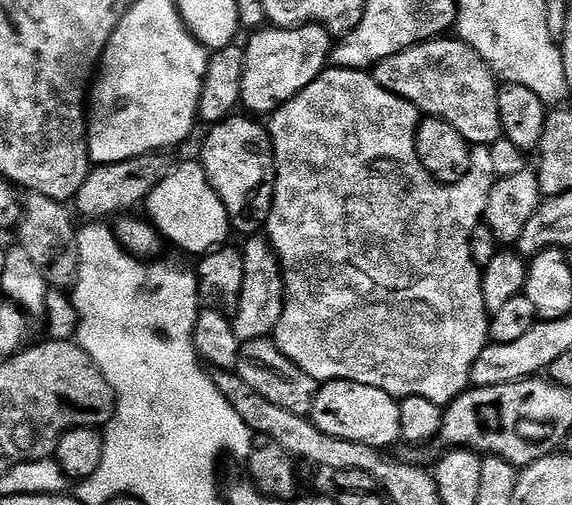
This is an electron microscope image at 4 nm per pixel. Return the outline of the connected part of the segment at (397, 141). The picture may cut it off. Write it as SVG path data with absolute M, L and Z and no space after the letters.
M338 68L324 70L321 76L317 76L317 80L313 80L313 84L309 84L309 88L305 88L297 96L293 96L293 100L289 100L281 109L276 110L274 114L270 115L269 133L271 143L275 149L275 195L273 196L271 211L267 217L265 237L279 258L279 267L283 269L283 285L285 287L283 311L281 312L281 320L275 329L273 341L279 345L281 352L285 352L285 356L289 356L289 360L293 360L293 364L297 364L297 368L301 368L306 374L313 376L316 382L320 384L336 382L337 380L349 380L357 384L369 384L373 388L381 388L381 392L389 392L396 400L402 400L409 396L425 396L425 400L433 400L433 404L446 408L455 401L457 395L462 394L464 390L468 389L473 364L477 364L477 356L481 356L481 352L489 344L489 315L485 308L483 276L481 269L474 262L473 256L470 255L470 237L473 236L473 230L483 222L485 204L489 204L489 192L493 188L496 176L493 172L493 156L491 155L490 149L485 146L477 146L473 150L471 170L457 185L443 186L437 180L433 180L433 176L429 176L429 172L425 172L425 168L417 156L417 148L415 147L415 137L417 136L417 128L419 127L420 121L421 115L417 107L409 104L409 100L405 100L401 96L397 96L393 92L381 88L381 84L377 84L377 80L368 71L340 70Z

